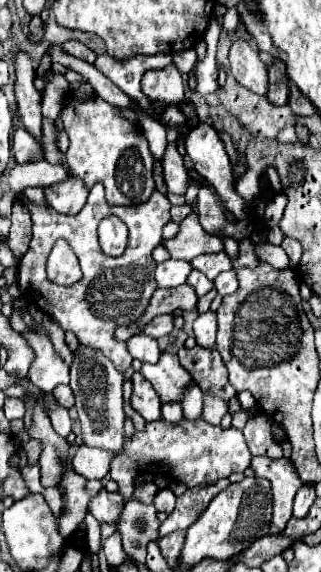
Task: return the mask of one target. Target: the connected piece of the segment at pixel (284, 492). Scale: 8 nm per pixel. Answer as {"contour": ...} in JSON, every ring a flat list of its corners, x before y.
{"contour":[[252,457,252,469,256,477,264,477,272,485,272,527,282,531,292,517,292,503,296,491,302,487,300,477,296,475,292,463,288,459,268,459,268,457]]}

